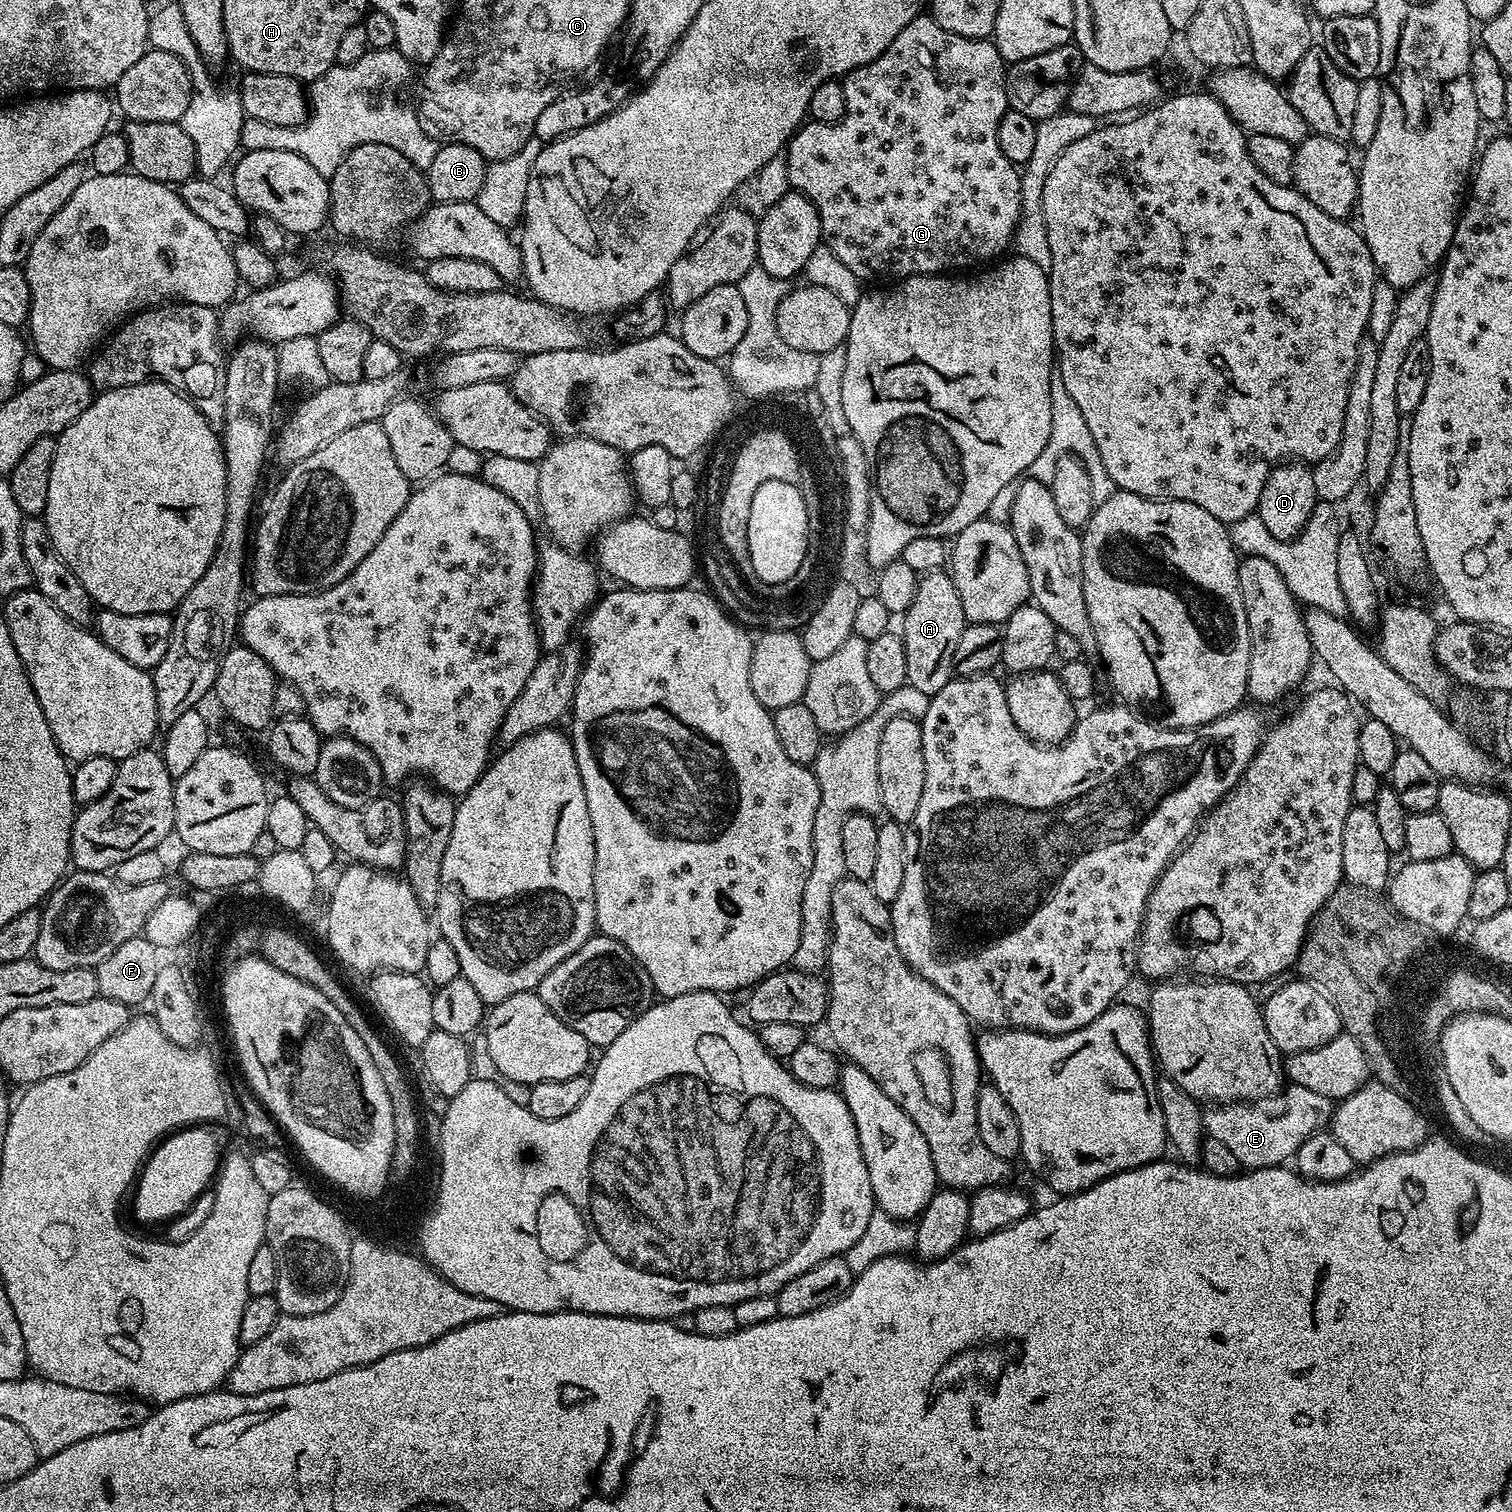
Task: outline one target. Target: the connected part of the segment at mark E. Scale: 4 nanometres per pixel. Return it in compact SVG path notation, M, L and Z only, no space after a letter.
M1289 1083L1279 1093L1278 1098L1271 1101L1267 1108L1264 1102L1237 1102L1235 1104L1216 1104L1203 1109L1203 1124L1206 1136L1216 1138L1234 1154L1237 1162L1245 1169L1275 1168L1284 1166L1295 1157L1297 1150L1315 1132L1321 1131L1331 1121L1334 1111L1334 1101L1322 1098L1322 1094L1314 1094L1314 1090L1306 1090L1306 1086Z

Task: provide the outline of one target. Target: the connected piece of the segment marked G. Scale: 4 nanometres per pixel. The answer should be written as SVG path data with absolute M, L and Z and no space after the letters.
M921 14L904 27L902 34L898 34L898 38L894 38L894 42L890 42L890 46L886 46L886 50L882 50L882 54L874 58L874 62L855 68L843 77L842 83L846 90L846 114L842 119L836 124L805 123L797 128L786 149L789 185L811 200L818 210L820 235L828 249L838 254L840 261L861 282L868 282L875 276L903 278L948 274L953 270L972 270L985 262L995 261L1001 255L999 252L1007 244L1009 247L1013 243L1016 224L1020 221L1021 173L998 146L998 122L1002 114L1009 111L1009 106L1006 98L1006 62L1002 54L998 54L991 39L975 40L962 38L962 34L950 34L950 30L942 30L942 26L938 26L931 15Z

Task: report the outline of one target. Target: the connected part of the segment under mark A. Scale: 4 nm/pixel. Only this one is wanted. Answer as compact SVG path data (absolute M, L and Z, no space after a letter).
M947 571L925 572L917 579L918 590L914 594L914 602L904 612L902 617L902 635L906 646L906 678L908 684L914 686L914 690L922 690L931 698L946 686L946 682L954 679L954 650L958 650L958 638L962 638L962 630L965 626L964 611L962 610L962 598L958 598L958 590L954 586L951 575Z

